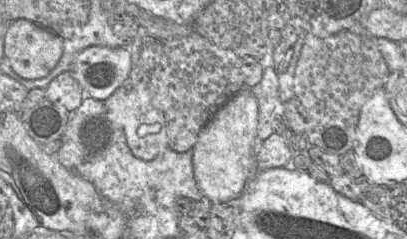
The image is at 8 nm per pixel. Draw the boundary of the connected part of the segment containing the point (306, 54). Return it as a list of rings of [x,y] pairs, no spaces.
[[[346,30],[325,38],[304,39],[304,45],[302,47],[301,54],[299,56],[297,67],[295,70],[294,93],[307,112],[307,129],[305,135],[307,137],[309,144],[319,147],[322,150],[335,154],[337,156],[341,156],[342,154],[348,151],[352,151],[361,109],[363,105],[366,103],[366,101],[377,90],[384,88],[390,73],[391,71],[388,68],[381,52],[378,49],[376,39],[370,35],[356,35],[355,33],[352,33],[349,30]]]

